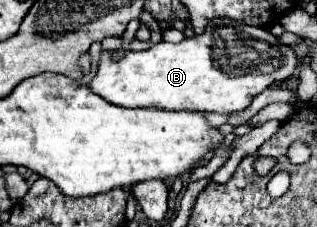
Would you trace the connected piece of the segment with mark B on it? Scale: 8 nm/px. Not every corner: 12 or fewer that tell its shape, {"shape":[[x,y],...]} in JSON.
{"shape":[[216,26],[118,62],[90,86],[124,108],[242,112],[294,78],[296,50]]}

